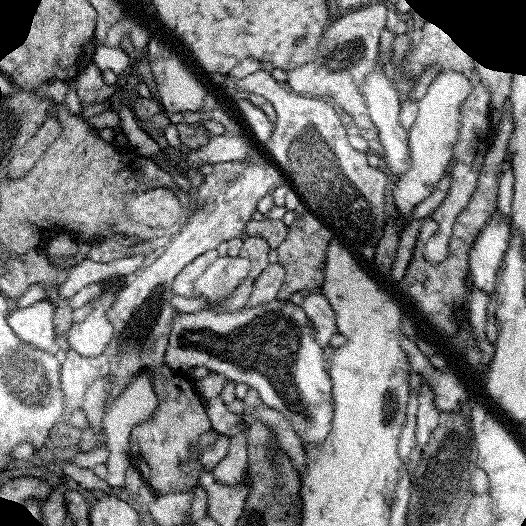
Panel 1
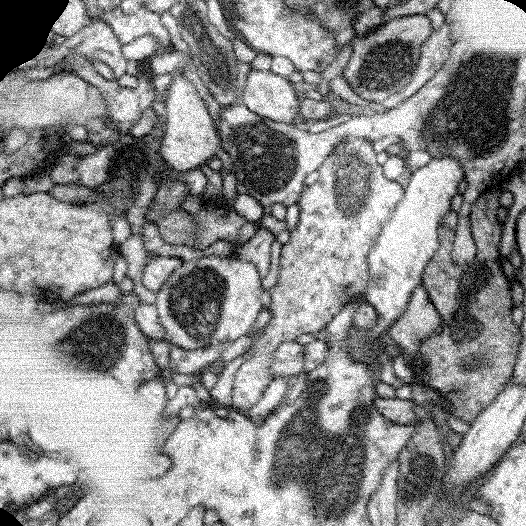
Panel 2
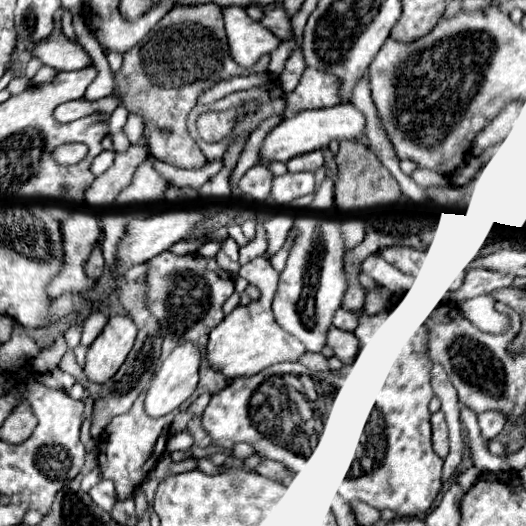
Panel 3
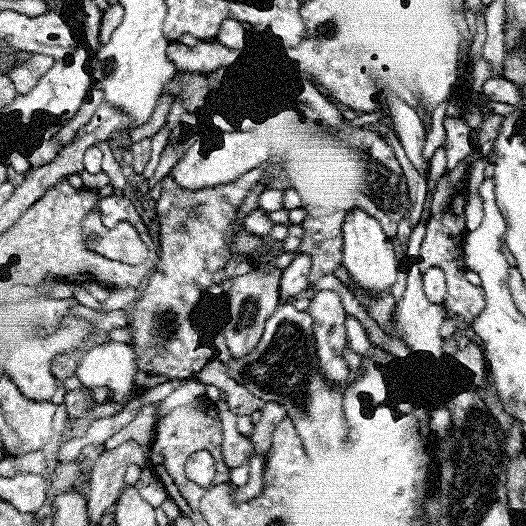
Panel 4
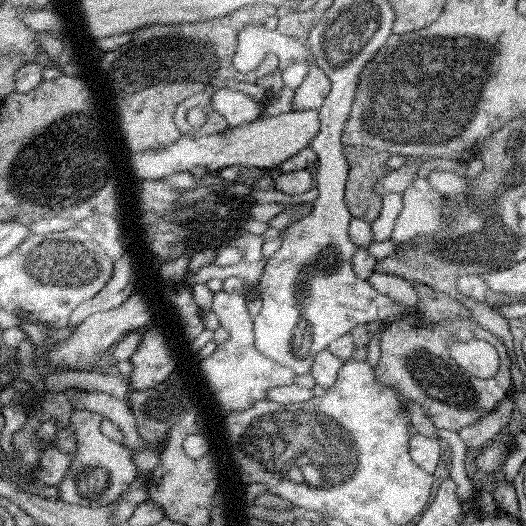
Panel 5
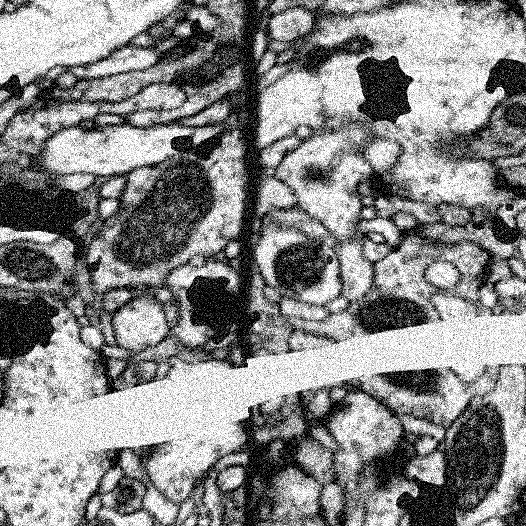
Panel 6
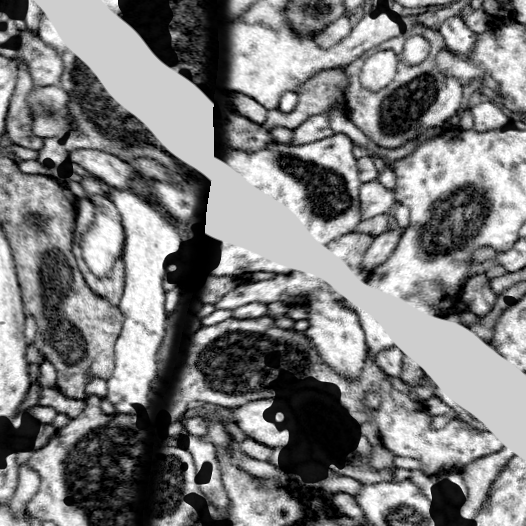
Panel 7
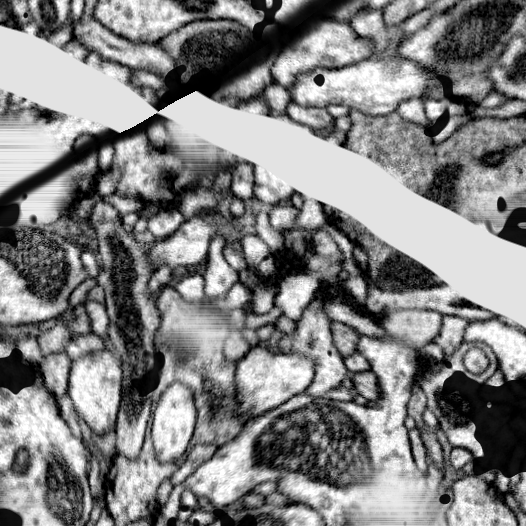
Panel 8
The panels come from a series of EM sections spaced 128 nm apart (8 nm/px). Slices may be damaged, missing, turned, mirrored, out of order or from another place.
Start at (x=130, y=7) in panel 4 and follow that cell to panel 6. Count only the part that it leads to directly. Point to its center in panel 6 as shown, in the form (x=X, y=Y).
(x=176, y=468)

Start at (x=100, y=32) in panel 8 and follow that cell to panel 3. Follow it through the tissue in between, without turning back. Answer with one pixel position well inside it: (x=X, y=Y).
(x=55, y=51)

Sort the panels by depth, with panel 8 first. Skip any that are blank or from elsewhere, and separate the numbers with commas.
8, 3, 5, 7, 2, 6, 1, 4

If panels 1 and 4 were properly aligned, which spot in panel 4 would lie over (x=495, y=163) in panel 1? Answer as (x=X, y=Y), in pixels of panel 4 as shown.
(x=485, y=110)

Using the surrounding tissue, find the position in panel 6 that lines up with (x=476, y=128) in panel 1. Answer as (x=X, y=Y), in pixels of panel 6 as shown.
(x=26, y=122)

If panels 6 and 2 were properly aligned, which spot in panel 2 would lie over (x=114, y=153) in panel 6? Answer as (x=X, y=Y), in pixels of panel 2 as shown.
(x=429, y=184)

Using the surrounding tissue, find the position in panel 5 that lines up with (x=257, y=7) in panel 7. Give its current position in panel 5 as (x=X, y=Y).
(x=480, y=206)

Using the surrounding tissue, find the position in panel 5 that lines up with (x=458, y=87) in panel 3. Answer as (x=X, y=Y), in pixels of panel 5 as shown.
(x=466, y=81)

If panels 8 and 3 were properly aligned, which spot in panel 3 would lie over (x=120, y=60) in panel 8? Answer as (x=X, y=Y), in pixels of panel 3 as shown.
(x=94, y=67)

